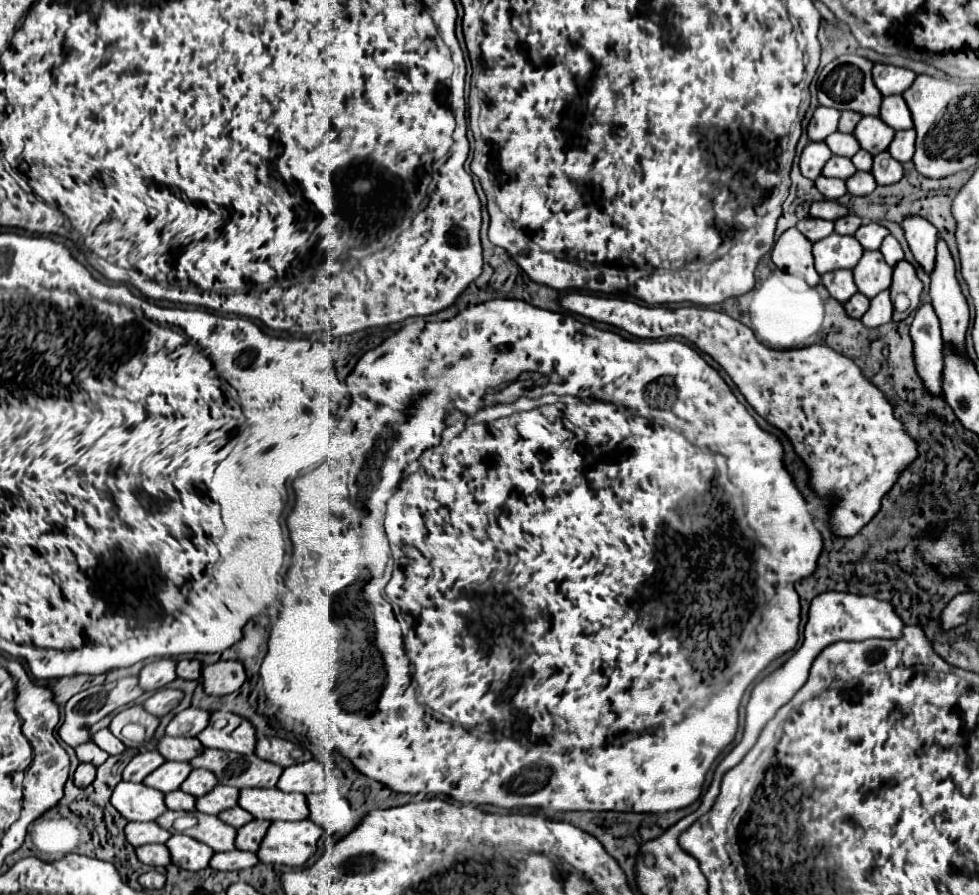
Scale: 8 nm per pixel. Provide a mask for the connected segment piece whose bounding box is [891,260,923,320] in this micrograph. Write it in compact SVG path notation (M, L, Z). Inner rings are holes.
M901 260L895 268L893 268L893 284L891 284L891 298L895 298L897 294L905 294L909 300L911 300L911 304L909 304L909 308L903 312L903 314L895 314L893 316L893 320L903 320L903 318L907 318L911 312L915 312L917 310L917 306L919 306L919 296L921 296L921 290L923 290L923 284L921 284L921 280L917 278L917 274L915 274L915 268L909 264L909 262L905 262L905 260Z

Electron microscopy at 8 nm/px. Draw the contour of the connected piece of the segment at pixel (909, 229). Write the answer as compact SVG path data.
M907 216L903 220L903 230L907 244L915 256L915 260L921 264L921 268L931 274L935 268L935 246L937 246L937 230L921 216Z

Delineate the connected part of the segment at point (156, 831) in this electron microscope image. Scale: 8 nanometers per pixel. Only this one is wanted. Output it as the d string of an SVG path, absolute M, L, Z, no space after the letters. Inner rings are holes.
M129 822L125 826L125 838L135 848L143 844L165 844L169 836L171 832L163 830L155 822Z

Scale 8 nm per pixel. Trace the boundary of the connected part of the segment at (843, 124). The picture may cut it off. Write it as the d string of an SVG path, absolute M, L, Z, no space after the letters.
M841 112L839 130L841 130L841 132L853 132L859 120L861 120L861 116L859 116L857 112Z

